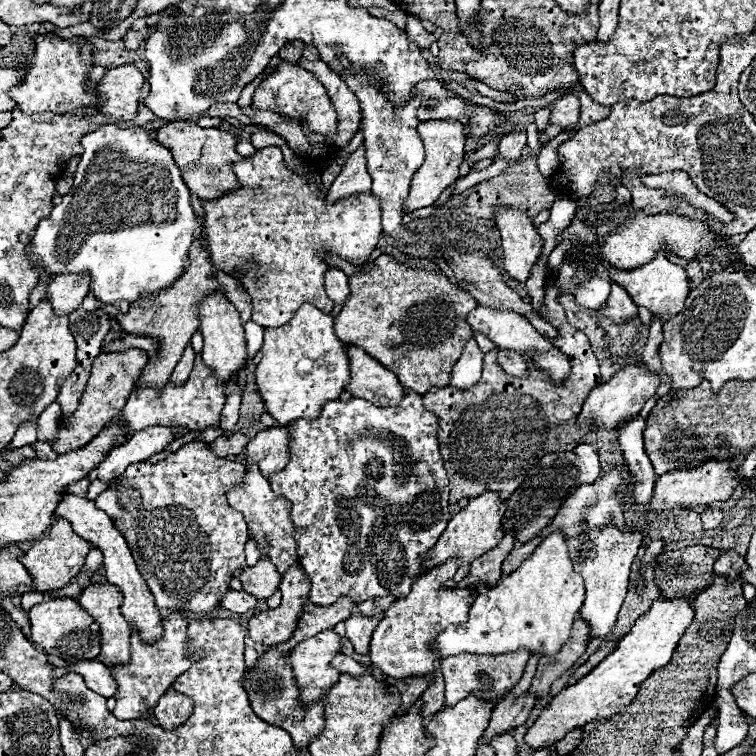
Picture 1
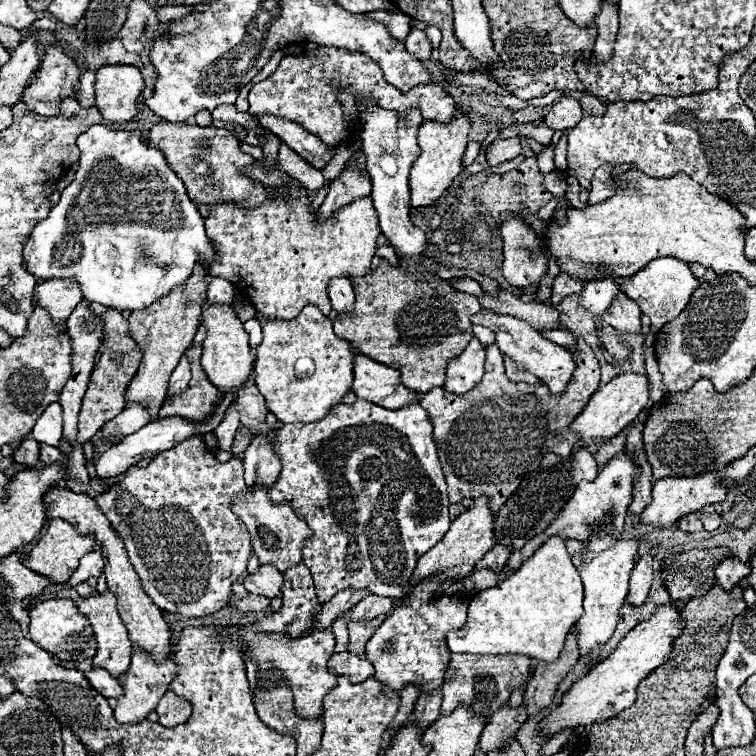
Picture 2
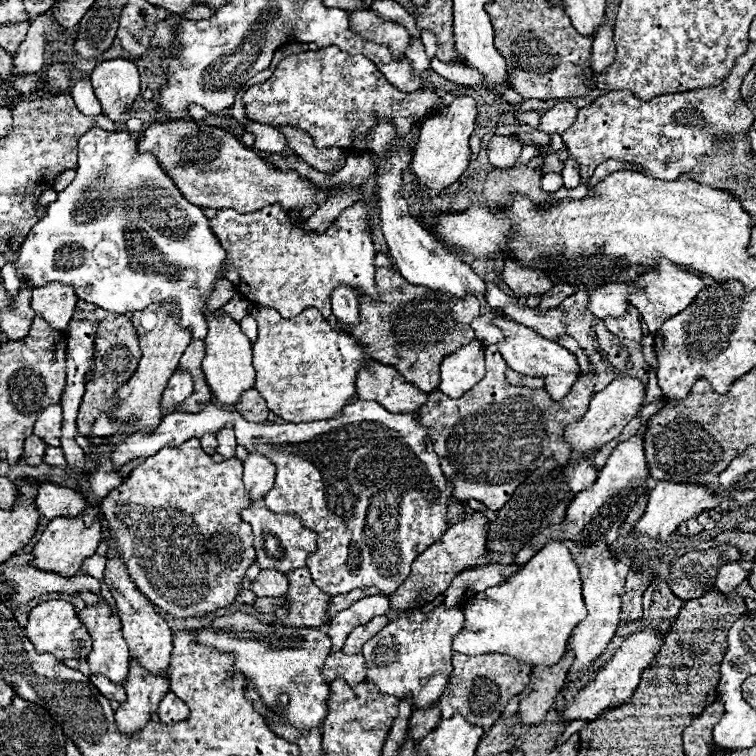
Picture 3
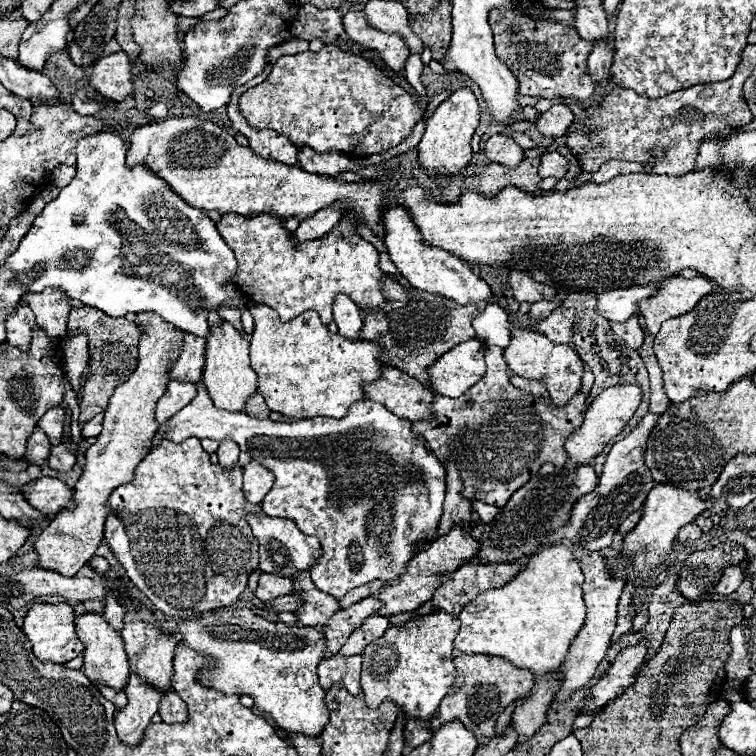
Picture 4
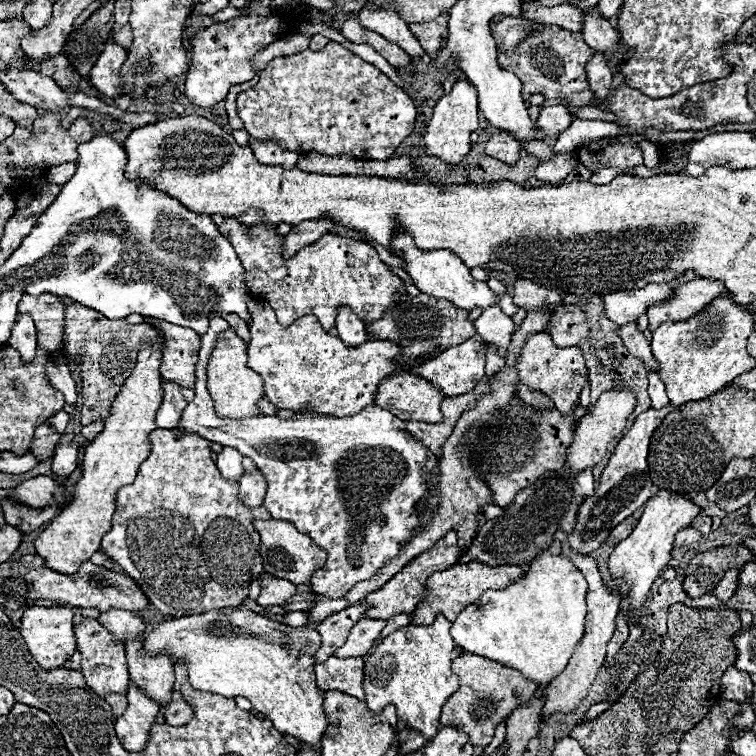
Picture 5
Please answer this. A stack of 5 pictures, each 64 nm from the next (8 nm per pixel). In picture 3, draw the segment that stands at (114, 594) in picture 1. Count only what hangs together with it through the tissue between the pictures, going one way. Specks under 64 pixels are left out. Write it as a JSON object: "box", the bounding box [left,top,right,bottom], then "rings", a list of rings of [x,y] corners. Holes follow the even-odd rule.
{"box":[78,604,130,684],"rings":[[[108,604],[88,606],[88,608],[84,608],[84,610],[78,612],[78,618],[82,620],[82,626],[88,630],[90,638],[92,638],[92,652],[86,656],[90,674],[102,674],[108,680],[112,680],[112,684],[124,684],[124,680],[128,678],[130,654],[128,654],[126,640],[122,638],[120,620],[112,618],[112,612],[110,612]]]}

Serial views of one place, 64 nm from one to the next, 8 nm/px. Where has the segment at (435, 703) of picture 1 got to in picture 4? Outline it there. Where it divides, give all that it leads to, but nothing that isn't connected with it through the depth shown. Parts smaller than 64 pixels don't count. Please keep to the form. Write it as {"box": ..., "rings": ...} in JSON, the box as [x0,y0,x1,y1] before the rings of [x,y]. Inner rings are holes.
{"box":[404,720,432,750],"rings":[[[408,720],[406,722],[406,728],[404,728],[404,744],[408,746],[408,750],[424,744],[430,736],[432,736],[430,728],[426,728],[420,720]]]}

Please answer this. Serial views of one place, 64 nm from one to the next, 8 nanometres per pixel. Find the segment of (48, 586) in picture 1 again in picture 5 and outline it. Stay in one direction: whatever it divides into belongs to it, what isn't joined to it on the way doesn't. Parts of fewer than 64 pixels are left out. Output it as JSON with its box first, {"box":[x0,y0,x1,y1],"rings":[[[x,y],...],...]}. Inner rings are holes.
{"box":[34,340,164,574],"rings":[[[164,340],[158,344],[142,346],[138,354],[138,364],[122,386],[120,394],[114,398],[112,412],[104,422],[104,430],[86,446],[82,462],[82,478],[76,484],[74,500],[62,508],[62,512],[48,524],[46,530],[34,540],[36,554],[46,560],[48,568],[56,572],[72,574],[80,568],[84,560],[90,560],[100,548],[100,540],[112,528],[112,512],[116,508],[116,492],[136,478],[140,464],[150,454],[148,434],[156,430],[154,416],[162,402],[162,384],[160,376],[160,358],[162,358]]]}

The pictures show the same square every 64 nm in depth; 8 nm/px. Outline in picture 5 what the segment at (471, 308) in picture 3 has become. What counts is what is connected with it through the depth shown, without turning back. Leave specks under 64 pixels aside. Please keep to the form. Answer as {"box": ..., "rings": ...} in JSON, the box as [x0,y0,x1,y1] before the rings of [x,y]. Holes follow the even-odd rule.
{"box":[366,294,476,364],"rings":[[[420,294],[420,296],[402,296],[400,302],[402,304],[386,310],[380,320],[374,320],[366,328],[372,338],[392,340],[404,348],[402,354],[398,356],[400,360],[396,360],[396,364],[406,364],[410,360],[416,360],[422,354],[434,352],[436,348],[456,346],[462,340],[468,340],[476,334],[476,328],[468,320],[470,312],[456,308],[448,300],[440,300],[440,298],[434,298],[428,294]]]}

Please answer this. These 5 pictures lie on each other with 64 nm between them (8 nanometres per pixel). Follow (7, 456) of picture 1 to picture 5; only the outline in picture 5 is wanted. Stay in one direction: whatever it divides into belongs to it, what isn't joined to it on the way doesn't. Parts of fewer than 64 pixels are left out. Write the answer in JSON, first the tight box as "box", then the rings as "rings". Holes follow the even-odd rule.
{"box":[30,426,60,460],"rings":[[[40,426],[36,428],[36,434],[34,434],[34,440],[32,440],[32,446],[30,446],[30,452],[38,456],[38,460],[46,460],[54,454],[56,446],[58,446],[58,440],[60,440],[60,432],[56,432],[54,428],[50,426]]]}

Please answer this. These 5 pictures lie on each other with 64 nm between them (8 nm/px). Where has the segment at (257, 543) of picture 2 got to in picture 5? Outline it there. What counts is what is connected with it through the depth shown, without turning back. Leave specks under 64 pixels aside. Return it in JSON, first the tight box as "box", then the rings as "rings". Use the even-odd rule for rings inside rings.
{"box":[254,520,328,588],"rings":[[[254,520],[254,528],[262,536],[262,560],[264,560],[264,570],[274,576],[274,578],[284,578],[292,582],[294,586],[304,586],[310,588],[310,578],[316,568],[322,568],[328,554],[324,548],[316,546],[314,540],[308,534],[302,534],[294,528],[292,522],[282,522],[282,520]]]}

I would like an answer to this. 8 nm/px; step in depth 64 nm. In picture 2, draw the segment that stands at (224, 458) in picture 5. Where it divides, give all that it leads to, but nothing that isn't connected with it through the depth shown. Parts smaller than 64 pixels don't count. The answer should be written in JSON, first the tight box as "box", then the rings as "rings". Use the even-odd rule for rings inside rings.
{"box":[214,402,240,452],"rings":[[[232,402],[228,406],[228,410],[224,412],[222,422],[218,424],[218,428],[214,430],[214,436],[218,438],[218,448],[224,452],[230,452],[236,430],[240,428],[240,420],[238,420],[238,410],[236,410],[236,402]]]}

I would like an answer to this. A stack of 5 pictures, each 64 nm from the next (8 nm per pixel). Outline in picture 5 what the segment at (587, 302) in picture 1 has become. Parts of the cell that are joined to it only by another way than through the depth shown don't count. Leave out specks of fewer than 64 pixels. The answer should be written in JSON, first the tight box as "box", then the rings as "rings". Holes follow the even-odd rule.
{"box":[604,284,674,324],"rings":[[[648,284],[640,290],[624,290],[624,292],[612,292],[604,296],[604,308],[608,312],[608,318],[616,324],[628,324],[636,322],[638,316],[642,316],[652,304],[660,304],[664,300],[670,300],[674,296],[674,284]]]}

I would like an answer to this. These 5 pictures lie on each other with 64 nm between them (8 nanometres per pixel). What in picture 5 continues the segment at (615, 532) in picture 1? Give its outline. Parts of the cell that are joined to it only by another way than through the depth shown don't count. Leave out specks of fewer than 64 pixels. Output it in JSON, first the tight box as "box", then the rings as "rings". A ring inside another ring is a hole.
{"box":[542,542,620,722],"rings":[[[562,542],[562,554],[568,556],[584,574],[584,578],[588,580],[588,616],[586,616],[586,630],[584,630],[584,638],[580,640],[576,652],[572,654],[568,666],[564,668],[564,672],[552,680],[552,684],[546,688],[544,692],[544,706],[542,706],[542,722],[546,722],[550,716],[554,714],[570,714],[576,710],[576,706],[584,700],[584,696],[588,694],[590,686],[596,680],[596,674],[600,670],[600,666],[604,664],[606,658],[606,646],[612,640],[614,634],[614,626],[616,626],[616,614],[618,614],[618,602],[620,602],[620,592],[618,590],[608,590],[602,588],[602,578],[596,566],[594,558],[576,554],[566,542]]]}

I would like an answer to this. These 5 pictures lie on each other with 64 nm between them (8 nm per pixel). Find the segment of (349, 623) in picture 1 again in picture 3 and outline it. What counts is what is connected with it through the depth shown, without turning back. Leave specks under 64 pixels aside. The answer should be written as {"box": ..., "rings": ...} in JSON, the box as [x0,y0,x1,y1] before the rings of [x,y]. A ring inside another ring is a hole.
{"box":[342,616,388,654],"rings":[[[376,616],[372,618],[368,624],[362,624],[362,626],[356,626],[350,636],[346,638],[346,644],[342,648],[344,654],[360,654],[360,648],[372,638],[376,636],[376,632],[380,632],[380,628],[384,628],[384,624],[388,624],[388,616]]]}

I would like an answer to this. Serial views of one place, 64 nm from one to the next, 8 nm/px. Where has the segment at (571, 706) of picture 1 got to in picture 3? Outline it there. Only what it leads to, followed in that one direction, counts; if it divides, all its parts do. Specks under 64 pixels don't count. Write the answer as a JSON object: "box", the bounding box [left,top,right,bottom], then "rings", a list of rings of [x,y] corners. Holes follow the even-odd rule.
{"box":[564,630,664,722],"rings":[[[642,630],[642,632],[634,632],[628,640],[624,640],[624,644],[616,650],[616,654],[612,656],[612,660],[602,666],[594,680],[588,682],[588,686],[578,692],[578,696],[574,698],[574,702],[570,706],[566,706],[564,710],[564,720],[572,722],[572,720],[596,720],[598,716],[602,716],[608,708],[626,704],[632,698],[632,690],[638,686],[642,672],[652,664],[652,658],[658,654],[658,650],[662,648],[664,638],[658,638],[654,630]]]}

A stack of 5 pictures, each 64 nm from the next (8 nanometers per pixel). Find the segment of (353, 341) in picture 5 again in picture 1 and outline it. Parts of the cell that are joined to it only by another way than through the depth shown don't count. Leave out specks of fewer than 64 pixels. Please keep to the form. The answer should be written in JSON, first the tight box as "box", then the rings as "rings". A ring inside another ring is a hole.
{"box":[324,268,350,304],"rings":[[[330,268],[328,274],[324,276],[326,280],[326,294],[334,304],[346,304],[348,296],[350,296],[350,286],[348,286],[348,276],[338,270],[338,268]]]}

